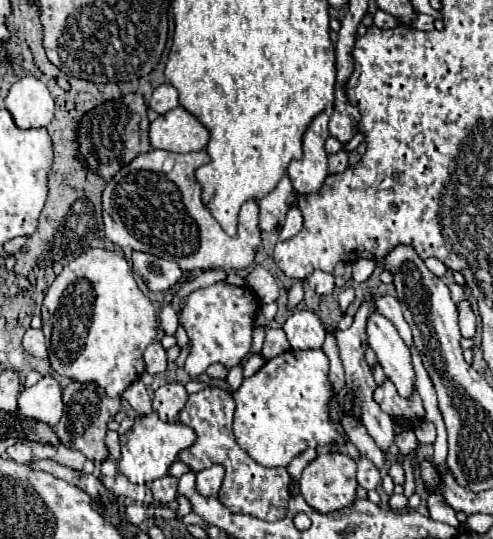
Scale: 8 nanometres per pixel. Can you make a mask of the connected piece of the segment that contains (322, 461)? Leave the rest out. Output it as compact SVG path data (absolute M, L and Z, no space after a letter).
M338 451L318 455L300 475L300 491L310 507L314 507L320 513L330 513L336 509L342 509L352 503L356 495L356 463L352 457L342 455Z

